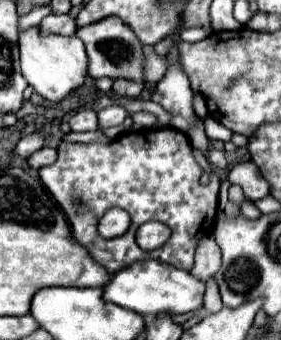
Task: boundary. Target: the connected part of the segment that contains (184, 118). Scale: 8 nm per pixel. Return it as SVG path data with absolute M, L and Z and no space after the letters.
M177 38L173 48L169 50L169 60L171 60L171 68L165 74L165 78L157 84L155 92L151 94L151 100L163 106L171 114L171 128L187 134L195 124L205 120L195 114L193 90L189 86L187 76L181 72L177 64Z

